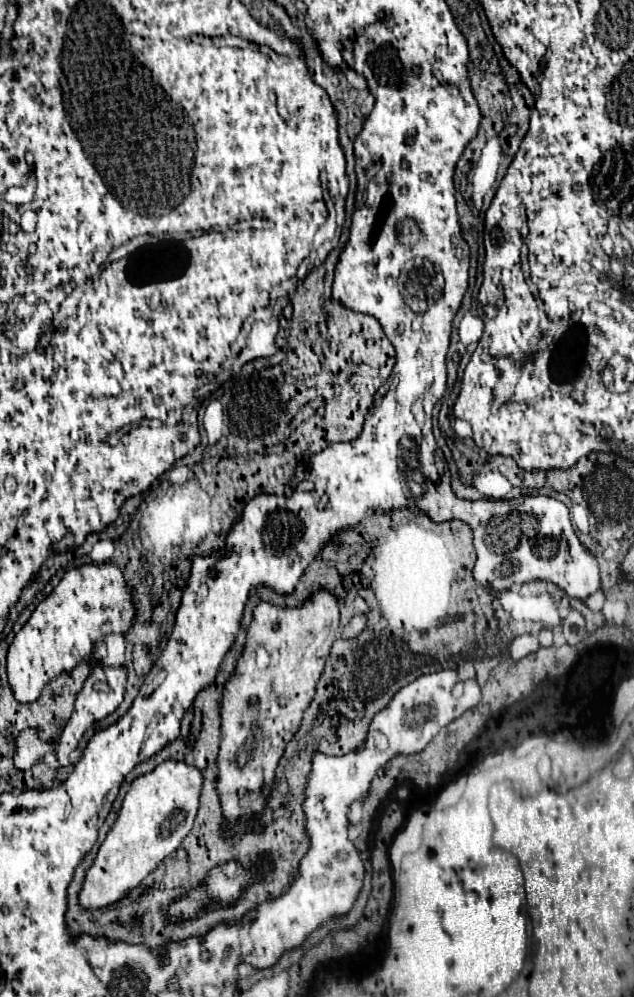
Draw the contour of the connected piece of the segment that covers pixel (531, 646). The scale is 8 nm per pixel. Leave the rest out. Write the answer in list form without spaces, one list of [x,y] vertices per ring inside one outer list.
[[[519,635],[513,639],[513,645],[511,645],[511,659],[513,661],[519,661],[531,653],[535,653],[539,649],[539,641],[535,635]]]

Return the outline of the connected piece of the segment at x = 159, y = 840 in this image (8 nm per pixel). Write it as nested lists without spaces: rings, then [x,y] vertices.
[[[169,759],[151,773],[137,777],[123,799],[115,825],[107,833],[85,875],[85,883],[81,887],[81,907],[109,907],[109,903],[121,901],[153,869],[157,869],[191,831],[199,805],[199,791],[199,770],[184,761]]]

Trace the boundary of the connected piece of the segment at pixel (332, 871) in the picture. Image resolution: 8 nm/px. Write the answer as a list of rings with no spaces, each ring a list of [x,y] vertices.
[[[439,671],[415,679],[393,697],[387,709],[373,717],[361,753],[349,753],[345,757],[327,757],[323,753],[313,755],[313,771],[309,777],[313,801],[307,801],[305,807],[311,847],[303,857],[299,875],[291,883],[289,891],[275,901],[263,903],[257,917],[257,929],[261,927],[263,931],[263,949],[277,949],[273,965],[281,959],[283,953],[299,949],[303,941],[323,923],[339,919],[353,909],[363,887],[365,867],[359,851],[347,837],[349,807],[353,801],[363,801],[367,797],[373,777],[387,761],[397,755],[421,753],[439,733],[439,721],[441,727],[445,727],[447,723],[461,717],[467,709],[479,705],[479,683],[467,681],[463,683],[463,691],[457,691],[457,681],[459,679],[455,671]]]

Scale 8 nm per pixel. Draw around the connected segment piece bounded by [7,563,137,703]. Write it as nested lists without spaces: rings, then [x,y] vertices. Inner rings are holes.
[[[91,563],[69,569],[53,593],[33,611],[31,619],[15,635],[9,647],[7,677],[17,701],[33,703],[53,677],[65,669],[73,669],[91,653],[97,637],[107,633],[125,635],[125,631],[133,625],[135,615],[133,589],[125,583],[125,577],[117,565]],[[73,633],[77,635],[75,643]]]

